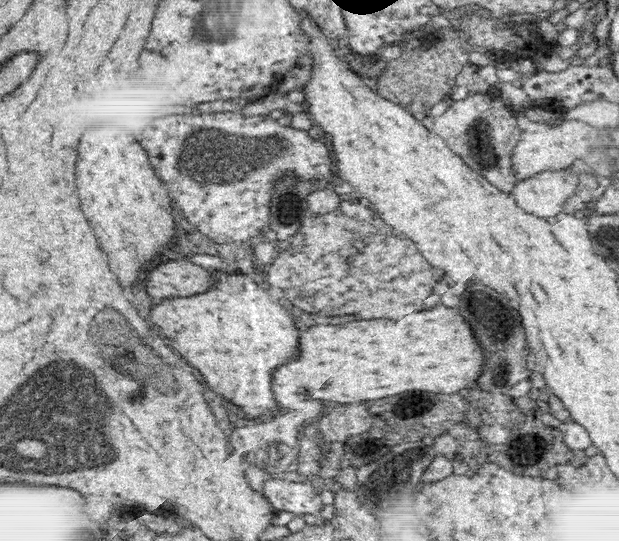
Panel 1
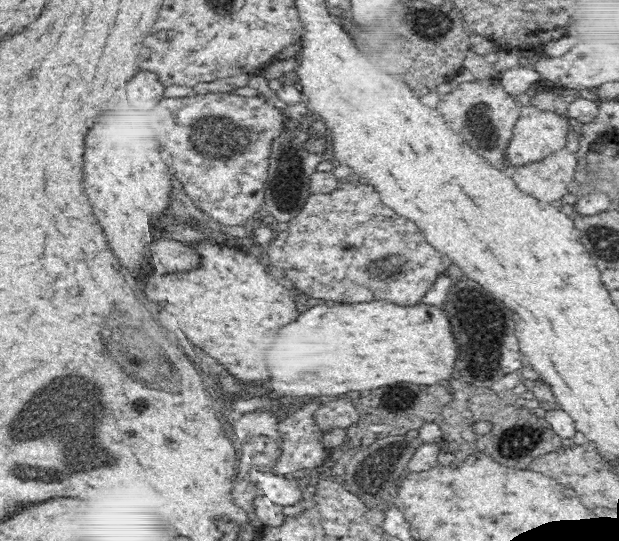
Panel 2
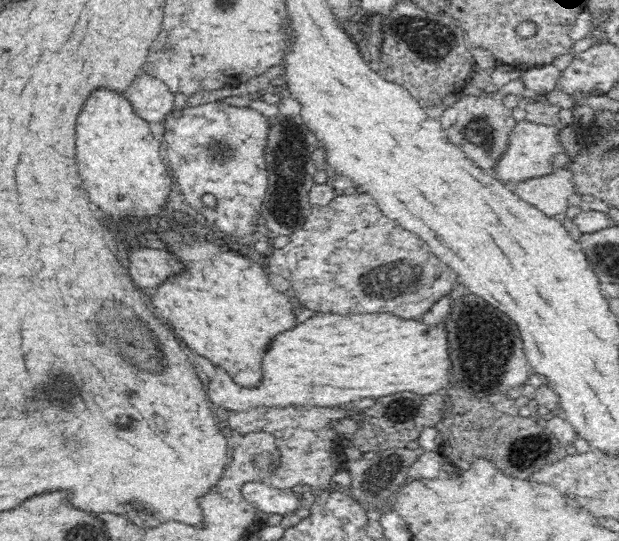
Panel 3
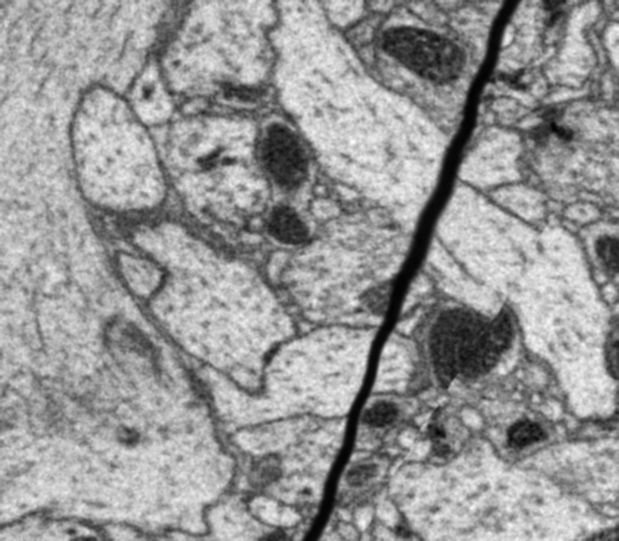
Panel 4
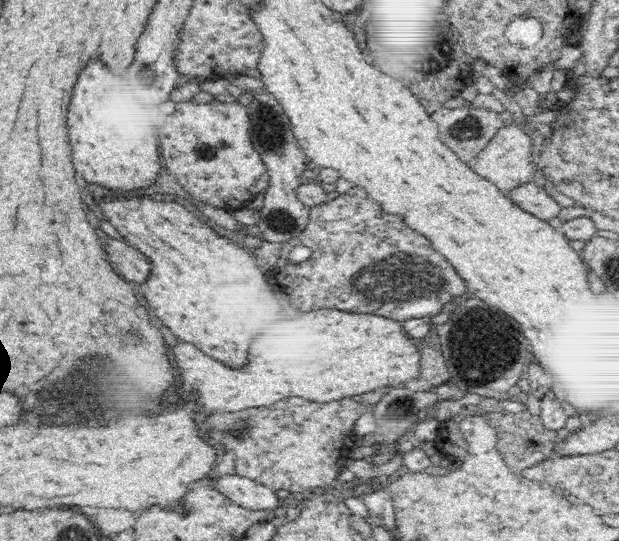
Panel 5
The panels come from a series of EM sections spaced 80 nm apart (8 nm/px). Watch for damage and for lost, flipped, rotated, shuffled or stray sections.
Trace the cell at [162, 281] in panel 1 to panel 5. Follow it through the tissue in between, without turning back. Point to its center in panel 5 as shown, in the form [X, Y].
[130, 263]

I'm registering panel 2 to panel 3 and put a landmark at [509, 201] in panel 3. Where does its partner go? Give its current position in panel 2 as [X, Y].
[505, 189]

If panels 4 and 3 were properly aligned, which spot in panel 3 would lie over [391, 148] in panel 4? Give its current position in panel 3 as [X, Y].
[379, 133]

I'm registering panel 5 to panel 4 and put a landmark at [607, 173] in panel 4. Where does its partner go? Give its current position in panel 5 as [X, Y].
[611, 185]

